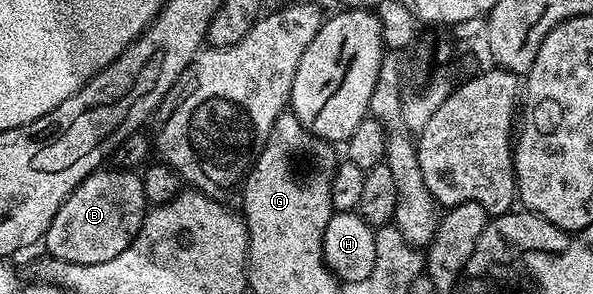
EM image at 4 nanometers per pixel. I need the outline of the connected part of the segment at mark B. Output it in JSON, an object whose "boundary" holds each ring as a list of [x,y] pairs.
{"boundary":[[[99,168],[80,183],[66,197],[64,204],[56,212],[52,224],[44,239],[45,253],[56,260],[64,260],[72,264],[104,264],[104,260],[112,260],[112,256],[120,256],[128,244],[140,232],[148,213],[148,203],[144,196],[144,184],[137,173],[117,168]]]}

